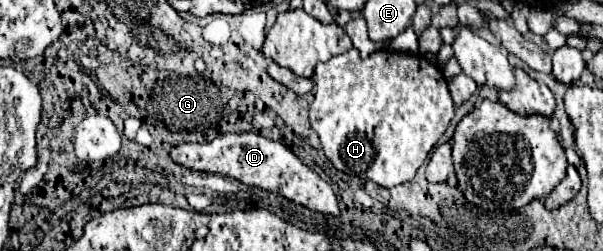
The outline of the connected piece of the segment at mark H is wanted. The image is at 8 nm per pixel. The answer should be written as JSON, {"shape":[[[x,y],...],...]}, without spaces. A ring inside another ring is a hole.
{"shape":[[[349,49],[319,63],[313,79],[315,99],[311,103],[311,127],[317,131],[327,159],[339,171],[369,179],[379,187],[397,187],[411,181],[455,115],[455,105],[441,69],[419,53],[381,49],[361,59],[359,51]]]}

